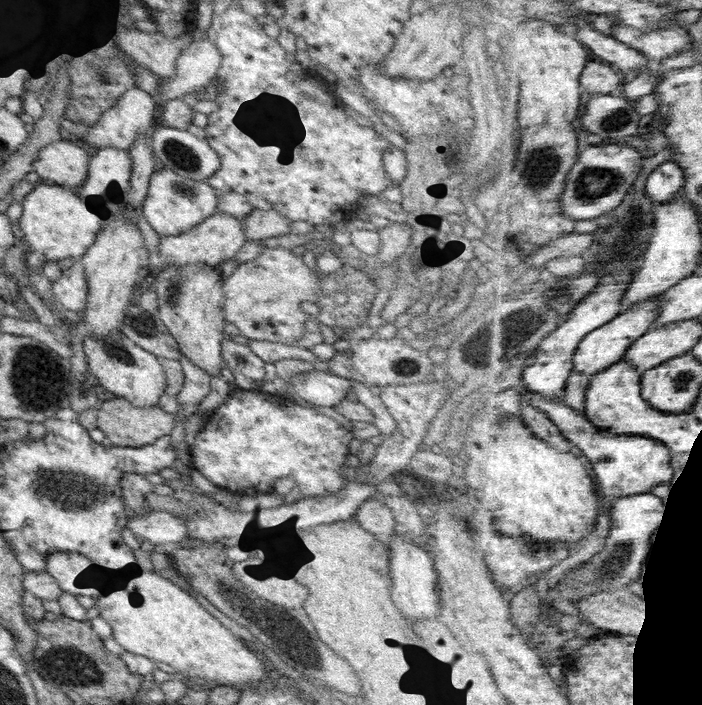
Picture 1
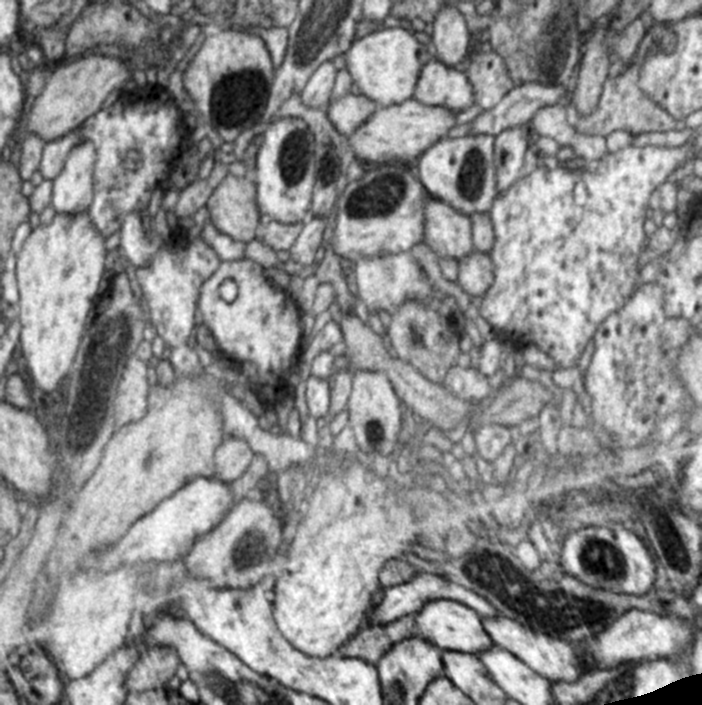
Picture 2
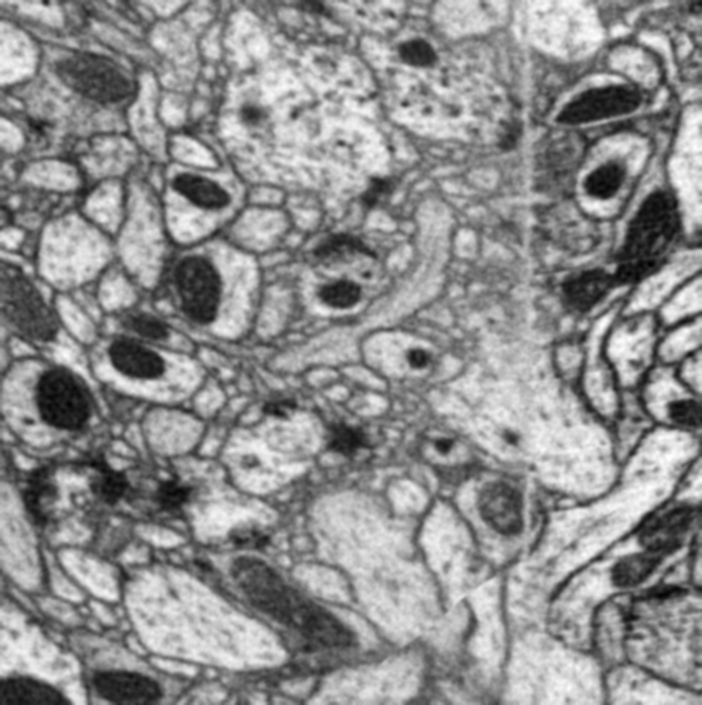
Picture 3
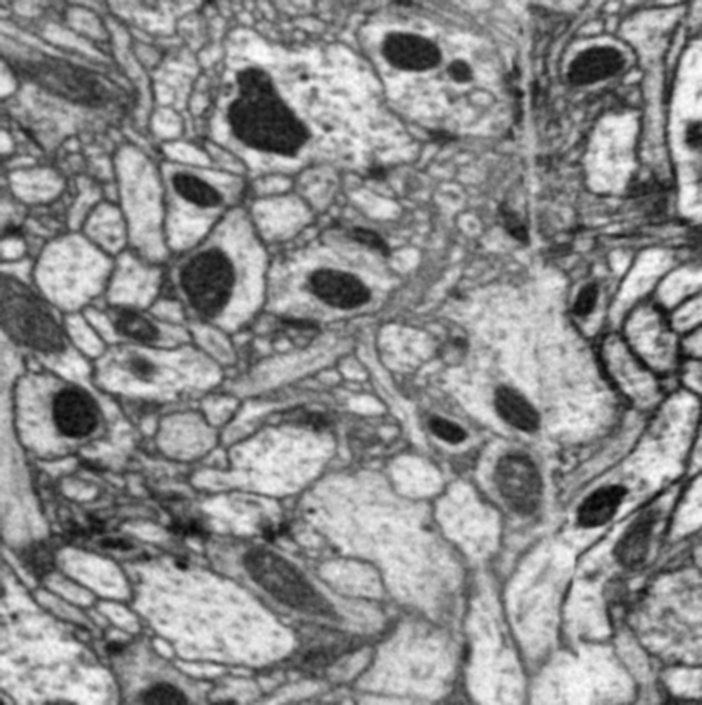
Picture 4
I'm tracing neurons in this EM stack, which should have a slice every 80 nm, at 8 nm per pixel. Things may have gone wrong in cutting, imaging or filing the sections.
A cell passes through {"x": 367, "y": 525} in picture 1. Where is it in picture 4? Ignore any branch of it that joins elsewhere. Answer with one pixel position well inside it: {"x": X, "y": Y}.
{"x": 413, "y": 477}

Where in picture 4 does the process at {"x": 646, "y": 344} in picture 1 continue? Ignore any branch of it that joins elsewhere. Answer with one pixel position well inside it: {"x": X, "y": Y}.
{"x": 690, "y": 317}

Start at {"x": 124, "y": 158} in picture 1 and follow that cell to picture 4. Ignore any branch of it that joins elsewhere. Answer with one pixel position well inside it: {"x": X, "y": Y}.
{"x": 105, "y": 225}

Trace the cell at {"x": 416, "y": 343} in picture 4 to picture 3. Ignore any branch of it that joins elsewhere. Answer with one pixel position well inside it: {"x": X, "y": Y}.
{"x": 400, "y": 354}

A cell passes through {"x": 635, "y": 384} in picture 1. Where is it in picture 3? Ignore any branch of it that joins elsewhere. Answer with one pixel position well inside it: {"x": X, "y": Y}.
{"x": 639, "y": 563}

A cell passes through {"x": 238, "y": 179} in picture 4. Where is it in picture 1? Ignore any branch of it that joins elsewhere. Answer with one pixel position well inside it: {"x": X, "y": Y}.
{"x": 174, "y": 205}

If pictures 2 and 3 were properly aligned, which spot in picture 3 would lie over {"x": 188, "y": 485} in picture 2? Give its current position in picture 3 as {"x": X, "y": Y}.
{"x": 425, "y": 553}

